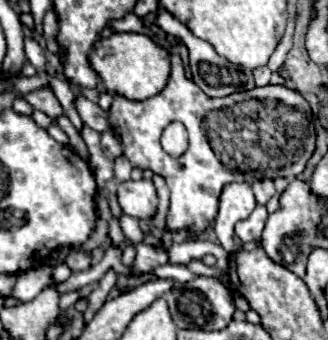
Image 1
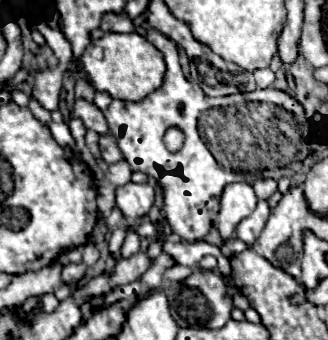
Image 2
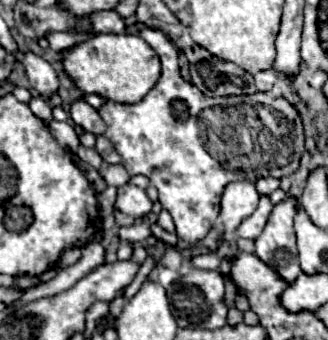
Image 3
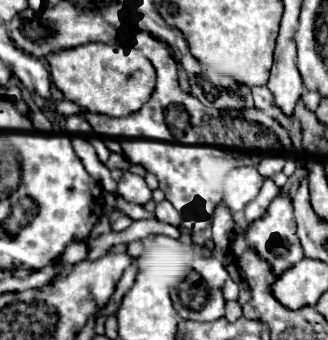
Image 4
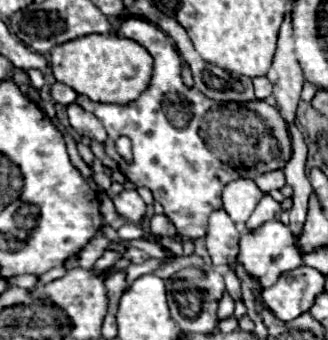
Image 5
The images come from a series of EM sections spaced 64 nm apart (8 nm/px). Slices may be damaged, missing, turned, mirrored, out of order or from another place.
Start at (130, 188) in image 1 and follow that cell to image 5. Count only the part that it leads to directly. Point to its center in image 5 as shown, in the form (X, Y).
(130, 205)

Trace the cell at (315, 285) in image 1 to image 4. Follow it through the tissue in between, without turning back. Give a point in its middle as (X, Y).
(321, 240)

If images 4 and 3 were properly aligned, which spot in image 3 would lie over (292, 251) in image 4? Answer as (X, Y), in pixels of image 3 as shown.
(290, 262)

